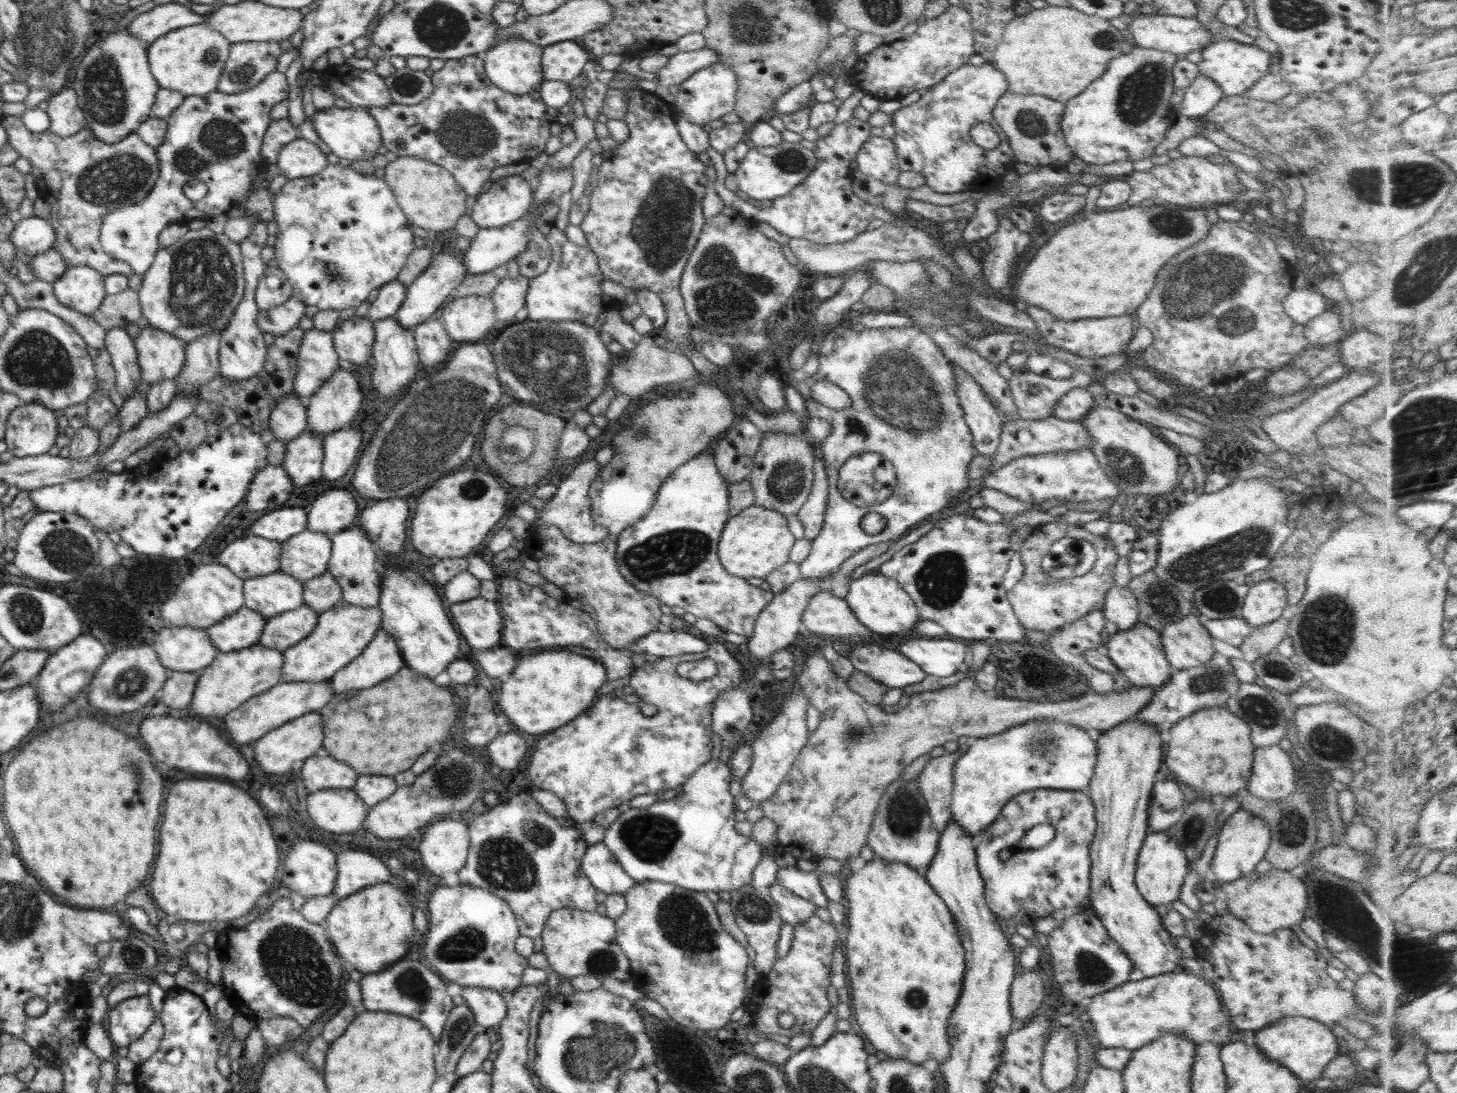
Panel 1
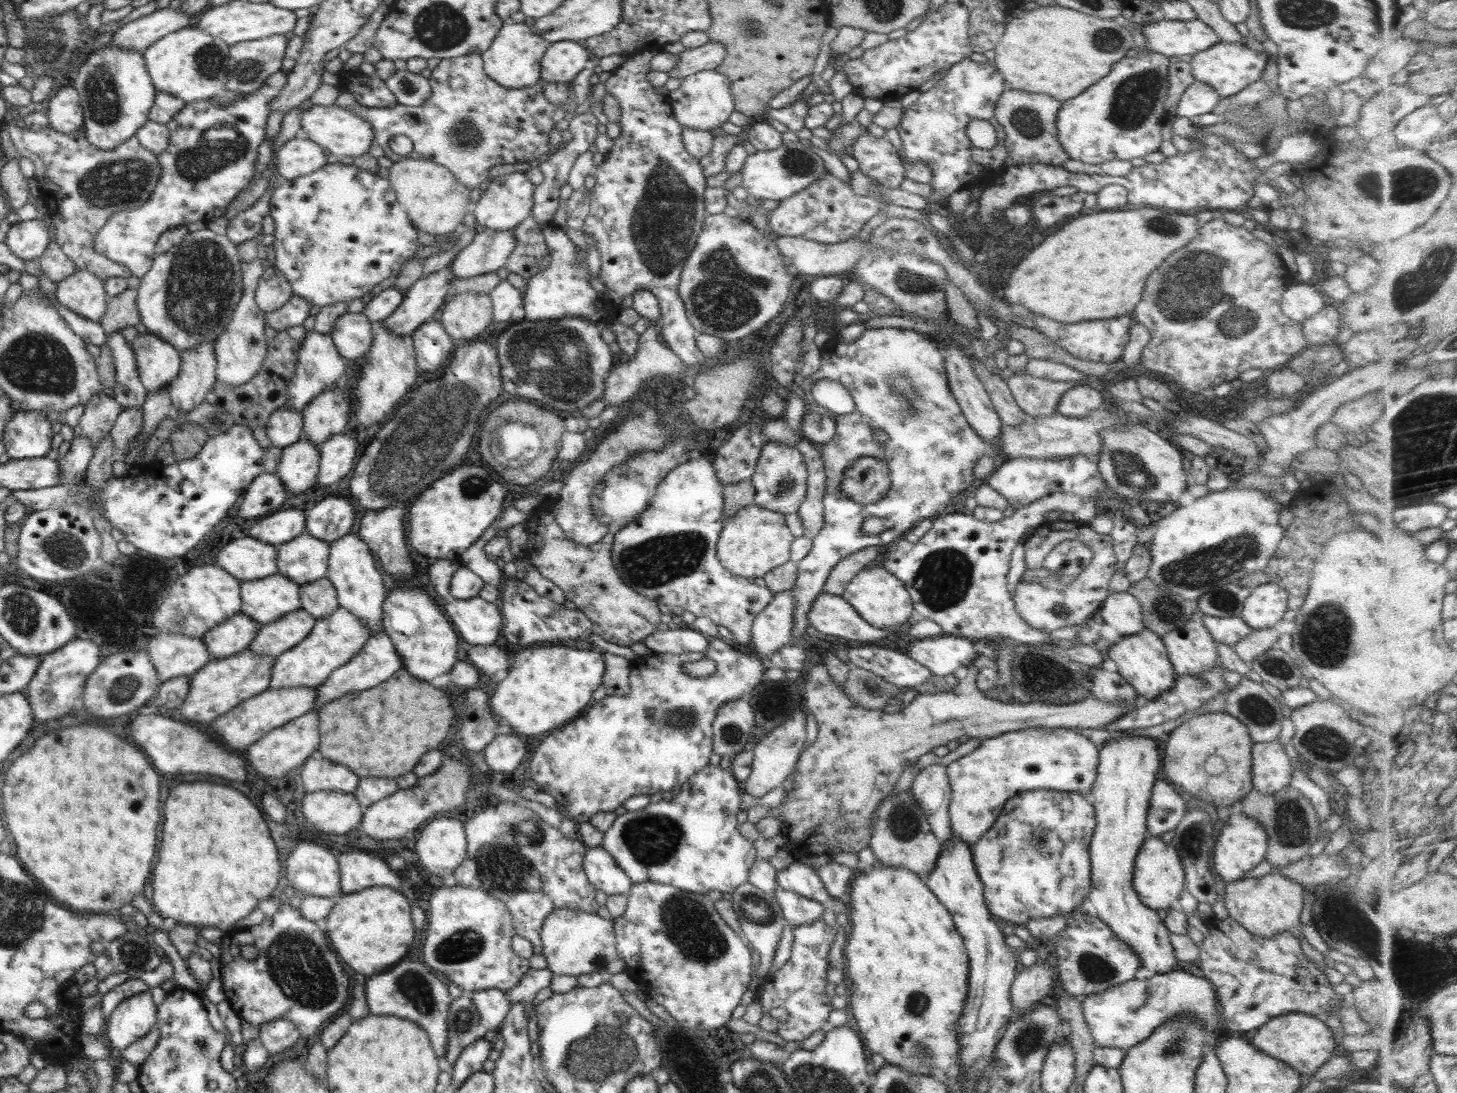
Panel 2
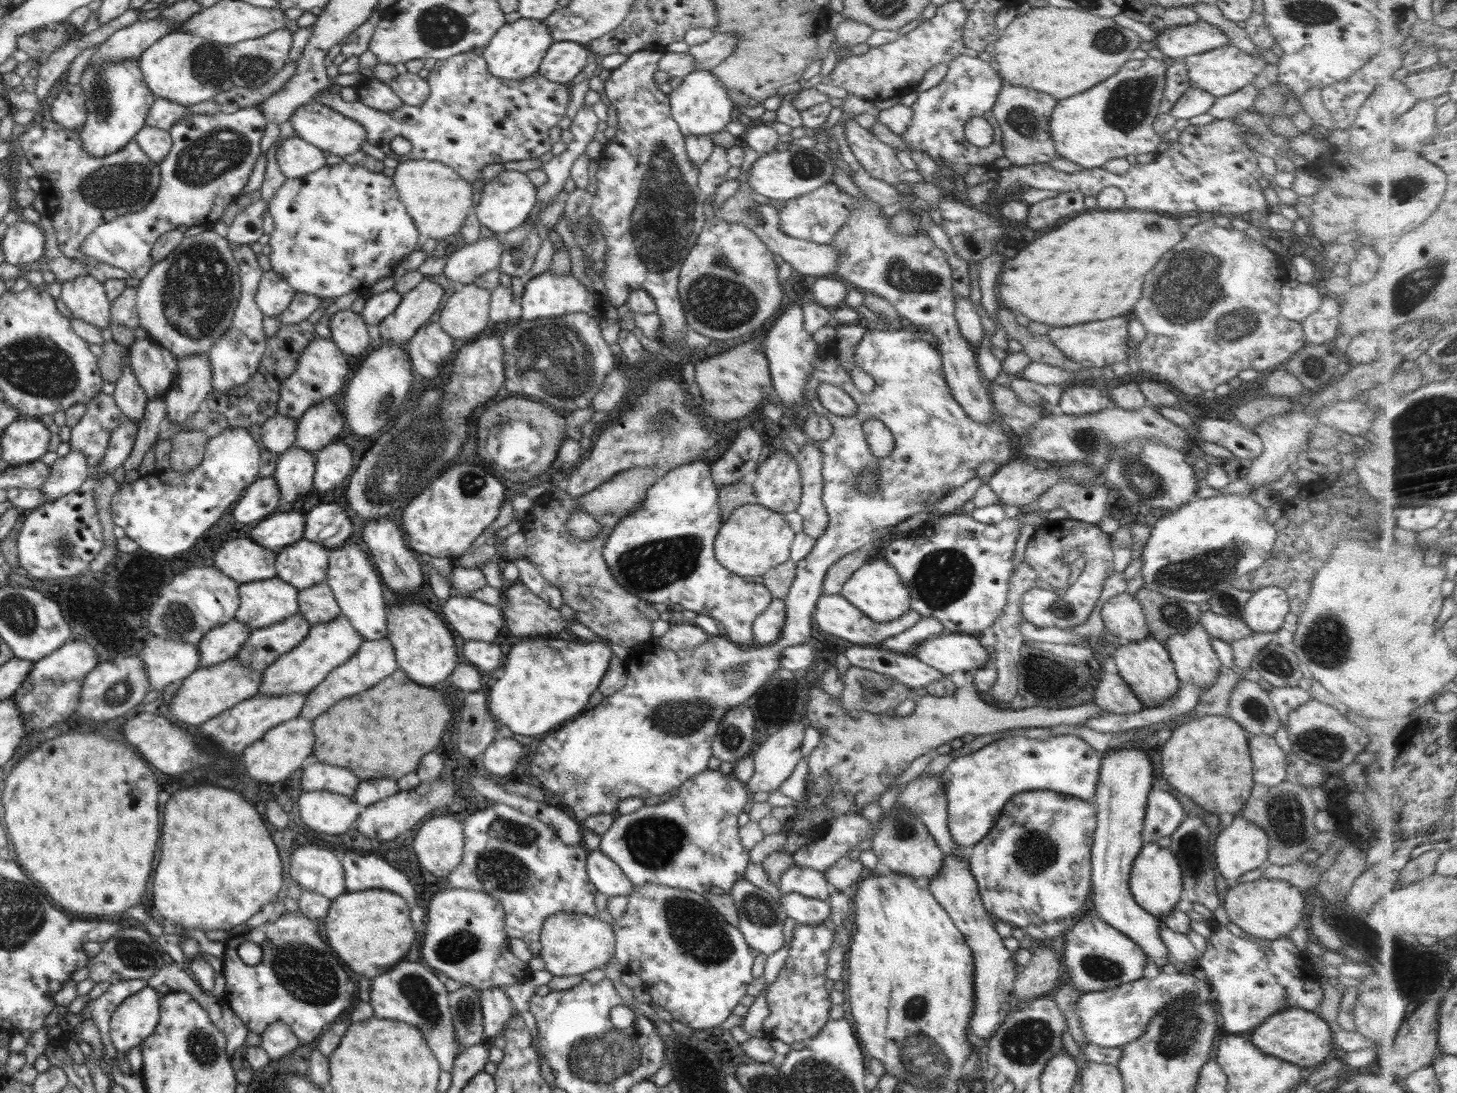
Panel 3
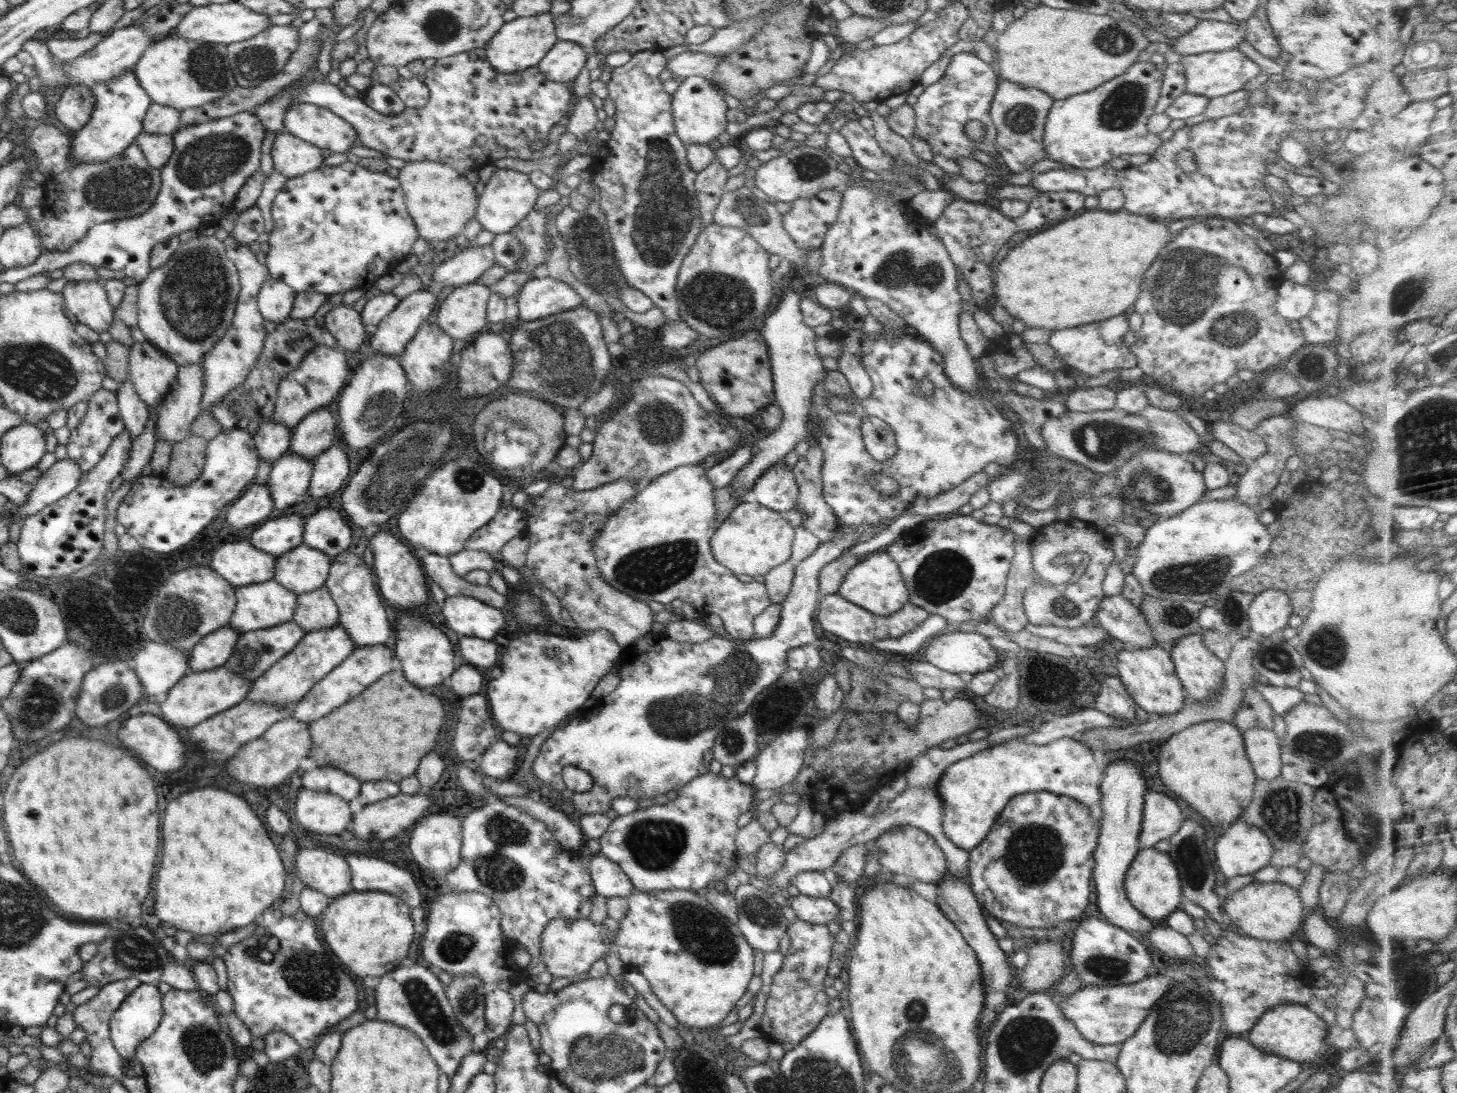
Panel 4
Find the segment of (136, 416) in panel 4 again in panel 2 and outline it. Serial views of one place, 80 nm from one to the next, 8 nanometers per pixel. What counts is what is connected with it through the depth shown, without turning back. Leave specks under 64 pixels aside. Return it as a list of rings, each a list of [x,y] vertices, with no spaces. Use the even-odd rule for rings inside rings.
[[[116,331],[107,336],[106,343],[112,351],[115,364],[116,384],[112,387],[113,400],[122,408],[140,410],[148,392],[138,376],[136,357],[129,342],[122,333]]]

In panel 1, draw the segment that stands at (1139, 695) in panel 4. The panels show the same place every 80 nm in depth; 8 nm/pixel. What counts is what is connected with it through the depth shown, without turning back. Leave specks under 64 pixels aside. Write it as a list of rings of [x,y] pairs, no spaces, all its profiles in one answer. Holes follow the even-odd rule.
[[[1140,620],[1132,628],[1118,630],[1115,634],[1110,635],[1104,651],[1116,665],[1116,668],[1134,686],[1150,687],[1153,692],[1156,692],[1165,682],[1170,680],[1169,668],[1171,664],[1165,657],[1159,631]]]

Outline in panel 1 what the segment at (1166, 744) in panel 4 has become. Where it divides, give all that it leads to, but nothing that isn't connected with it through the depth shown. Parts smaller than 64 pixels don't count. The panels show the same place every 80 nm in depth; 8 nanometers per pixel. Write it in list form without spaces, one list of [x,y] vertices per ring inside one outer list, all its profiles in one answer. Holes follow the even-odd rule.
[[[1225,706],[1200,709],[1193,712],[1190,716],[1180,719],[1178,722],[1172,724],[1170,728],[1170,740],[1168,743],[1168,750],[1166,750],[1166,758],[1164,764],[1168,764],[1168,768],[1184,782],[1188,782],[1188,786],[1200,790],[1198,795],[1201,796],[1218,796],[1220,794],[1222,799],[1227,799],[1230,796],[1243,795],[1247,790],[1248,779],[1251,775],[1253,767],[1253,756],[1255,746],[1251,741],[1251,730],[1247,722],[1236,716],[1231,710]],[[1210,758],[1222,758],[1224,760],[1224,768],[1219,772],[1215,772],[1208,766]]]

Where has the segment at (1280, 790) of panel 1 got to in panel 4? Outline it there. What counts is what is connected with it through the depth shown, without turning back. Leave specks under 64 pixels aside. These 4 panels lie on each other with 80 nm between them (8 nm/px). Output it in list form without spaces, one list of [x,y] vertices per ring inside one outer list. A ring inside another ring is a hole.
[[[1251,728],[1242,730],[1245,751],[1257,778],[1274,780],[1281,776],[1282,746],[1273,730]]]

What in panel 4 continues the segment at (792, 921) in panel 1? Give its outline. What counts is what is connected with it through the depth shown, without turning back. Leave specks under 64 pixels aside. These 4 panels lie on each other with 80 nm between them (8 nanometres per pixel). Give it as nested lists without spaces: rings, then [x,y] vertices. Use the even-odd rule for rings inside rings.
[[[790,892],[783,901],[792,907],[798,919],[803,922],[826,925],[840,918],[840,907],[830,898],[808,897]]]

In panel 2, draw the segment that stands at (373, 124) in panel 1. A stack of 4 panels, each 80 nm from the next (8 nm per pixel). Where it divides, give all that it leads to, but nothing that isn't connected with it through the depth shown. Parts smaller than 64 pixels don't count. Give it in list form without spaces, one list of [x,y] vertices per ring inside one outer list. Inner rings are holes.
[[[325,101],[322,105],[312,105],[310,109],[303,110],[301,115],[301,128],[306,132],[306,138],[316,142],[323,149],[330,150],[336,157],[356,158],[368,154],[370,146],[375,142],[372,125],[365,118],[331,101]]]

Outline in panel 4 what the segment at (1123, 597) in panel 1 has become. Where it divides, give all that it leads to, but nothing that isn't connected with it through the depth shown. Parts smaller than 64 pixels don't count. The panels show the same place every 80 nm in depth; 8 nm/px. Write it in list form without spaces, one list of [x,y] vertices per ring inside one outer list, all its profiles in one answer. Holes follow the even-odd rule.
[[[1105,597],[1095,616],[1100,626],[1116,640],[1130,642],[1136,649],[1158,645],[1143,614],[1126,598]]]

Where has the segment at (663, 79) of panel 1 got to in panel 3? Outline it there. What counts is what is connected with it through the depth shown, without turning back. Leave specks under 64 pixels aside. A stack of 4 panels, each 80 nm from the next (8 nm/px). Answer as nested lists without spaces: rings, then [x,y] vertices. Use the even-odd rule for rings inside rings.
[[[718,32],[706,42],[690,46],[690,56],[696,61],[698,71],[712,71],[735,52],[739,36],[733,32]]]

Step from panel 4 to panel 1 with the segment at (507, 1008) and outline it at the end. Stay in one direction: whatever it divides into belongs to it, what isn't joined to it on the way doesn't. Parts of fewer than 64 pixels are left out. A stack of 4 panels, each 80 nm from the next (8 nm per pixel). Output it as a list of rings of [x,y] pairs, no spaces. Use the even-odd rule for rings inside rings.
[[[462,987],[461,996],[474,1013],[476,1023],[486,1029],[497,1028],[507,1013],[504,996],[480,987]]]

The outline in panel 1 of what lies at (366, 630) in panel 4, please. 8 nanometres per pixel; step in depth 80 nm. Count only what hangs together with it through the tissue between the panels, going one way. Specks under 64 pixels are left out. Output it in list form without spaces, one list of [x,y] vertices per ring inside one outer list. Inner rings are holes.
[[[348,527],[344,530],[338,531],[336,534],[330,536],[331,542],[331,559],[327,568],[327,572],[339,582],[342,589],[343,599],[346,602],[352,603],[359,607],[378,607],[381,593],[381,575],[380,564],[376,564],[375,546],[370,542],[371,540],[364,534],[360,527]]]

